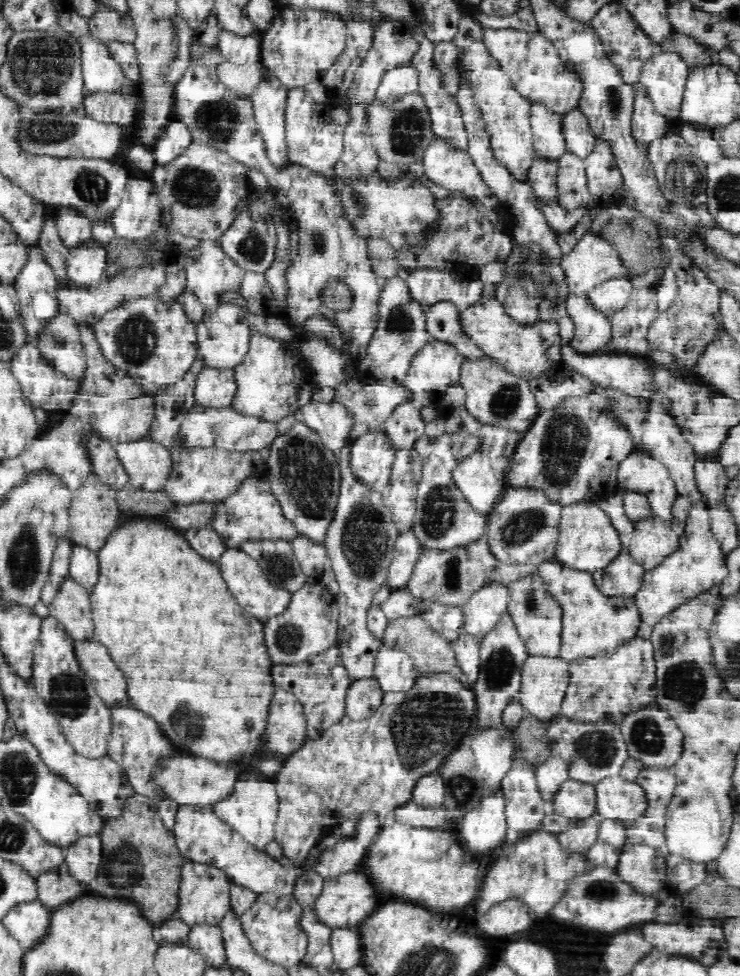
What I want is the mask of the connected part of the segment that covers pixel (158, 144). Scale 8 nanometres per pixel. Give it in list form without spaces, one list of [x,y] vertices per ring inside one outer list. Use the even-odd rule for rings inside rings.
[[[172,119],[152,146],[155,165],[169,164],[194,142],[190,127],[186,123]]]

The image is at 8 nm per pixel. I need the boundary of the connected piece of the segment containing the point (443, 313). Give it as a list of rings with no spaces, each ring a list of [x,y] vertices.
[[[449,302],[434,304],[426,316],[427,331],[440,342],[451,344],[466,361],[479,362],[487,357],[459,327],[460,313]]]

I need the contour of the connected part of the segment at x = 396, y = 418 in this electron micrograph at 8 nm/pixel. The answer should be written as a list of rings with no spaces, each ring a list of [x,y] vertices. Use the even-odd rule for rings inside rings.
[[[408,403],[396,408],[384,423],[388,439],[396,451],[412,449],[413,444],[425,436],[425,423],[420,409],[420,405]]]

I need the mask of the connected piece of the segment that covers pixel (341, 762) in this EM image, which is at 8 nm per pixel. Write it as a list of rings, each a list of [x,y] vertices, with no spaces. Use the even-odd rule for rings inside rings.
[[[431,673],[420,674],[416,679],[414,686],[402,694],[384,694],[381,705],[376,712],[366,720],[355,721],[344,715],[338,724],[328,727],[319,737],[315,739],[307,738],[304,744],[296,749],[292,754],[283,760],[282,770],[276,773],[272,779],[279,796],[279,809],[277,810],[277,818],[275,823],[274,841],[283,845],[286,858],[290,858],[300,865],[306,860],[308,852],[318,844],[318,840],[322,834],[326,834],[326,828],[331,826],[340,826],[346,820],[355,820],[360,814],[368,809],[376,809],[380,822],[387,824],[393,821],[393,812],[396,807],[401,807],[405,802],[411,800],[413,788],[416,786],[417,780],[424,775],[430,775],[436,772],[441,762],[457,747],[466,742],[467,736],[474,722],[475,699],[473,691],[469,686],[465,685],[463,678],[453,677],[448,673]]]

